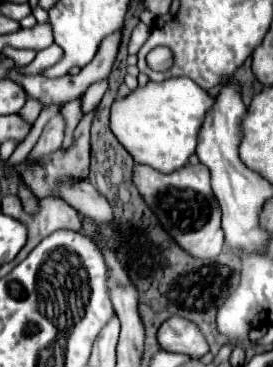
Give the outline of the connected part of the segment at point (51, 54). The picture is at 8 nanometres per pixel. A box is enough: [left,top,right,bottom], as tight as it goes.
[19,44,63,74]

